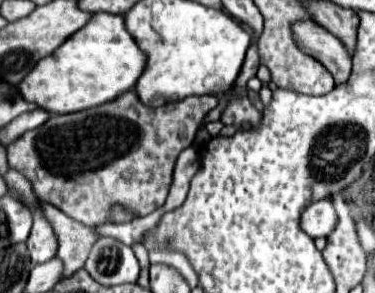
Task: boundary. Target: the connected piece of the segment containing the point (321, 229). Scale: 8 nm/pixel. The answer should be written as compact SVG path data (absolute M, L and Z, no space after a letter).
M319 200L317 204L311 204L301 214L301 228L311 238L327 238L333 232L333 226L337 226L337 212L333 208L331 200Z

